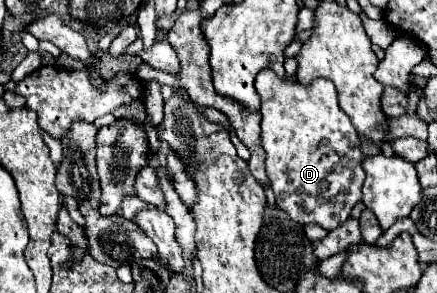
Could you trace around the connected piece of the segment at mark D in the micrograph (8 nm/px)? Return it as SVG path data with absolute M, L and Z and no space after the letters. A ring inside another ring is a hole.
M264 69L256 77L256 91L262 101L262 147L266 151L266 173L270 179L270 187L276 195L278 207L300 225L320 225L326 231L340 227L354 209L356 203L362 201L362 153L360 153L360 137L350 125L346 113L342 113L338 105L338 93L332 81L318 79L308 89L290 79L278 79L274 71Z

